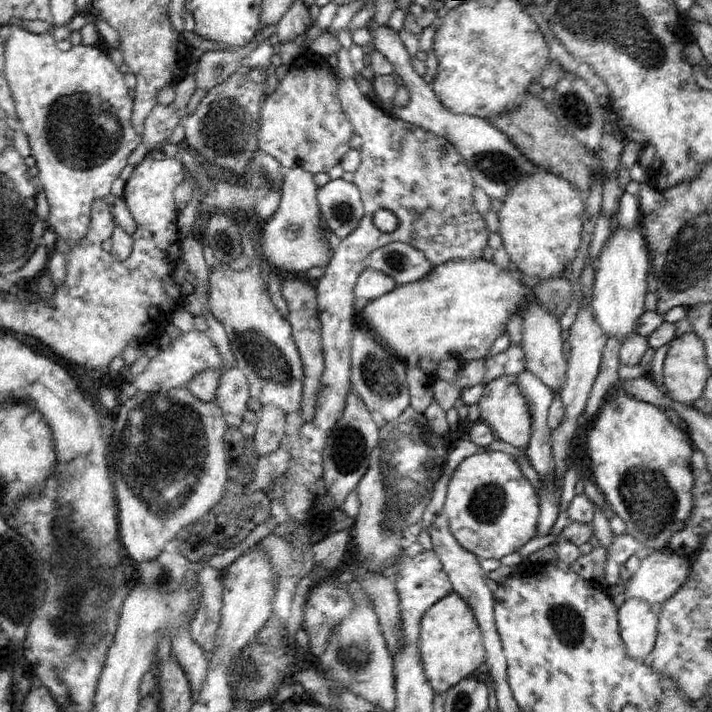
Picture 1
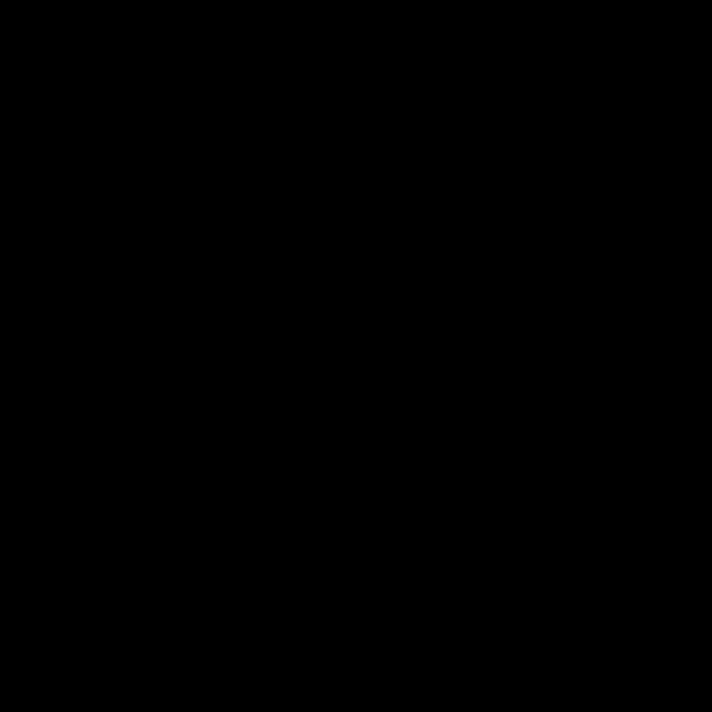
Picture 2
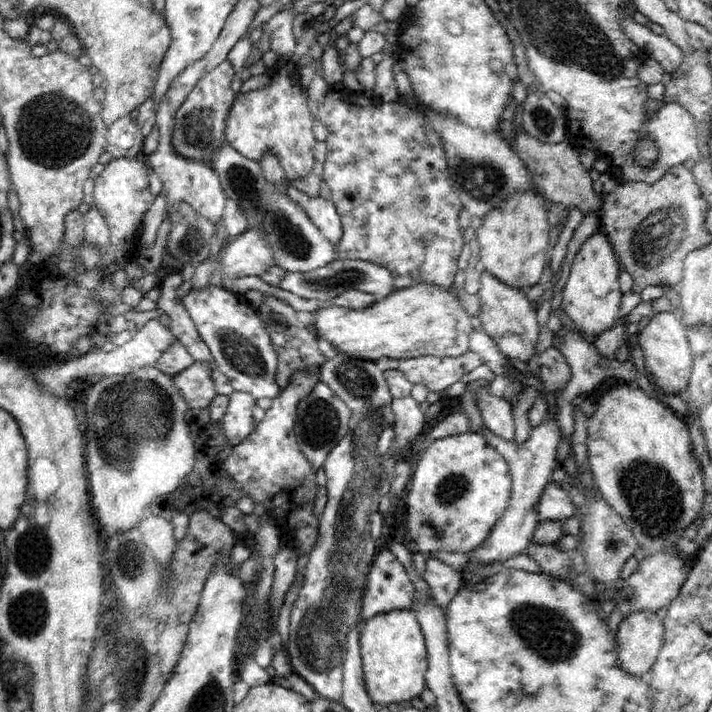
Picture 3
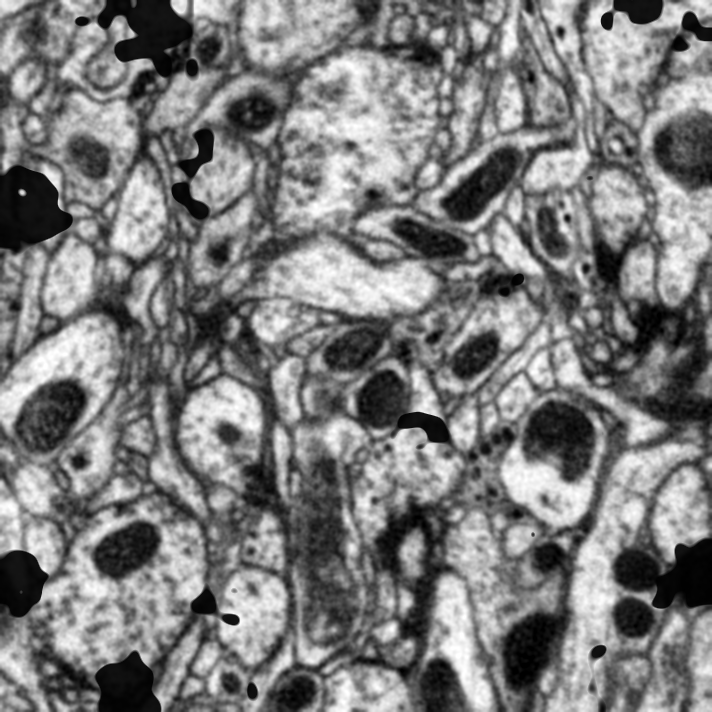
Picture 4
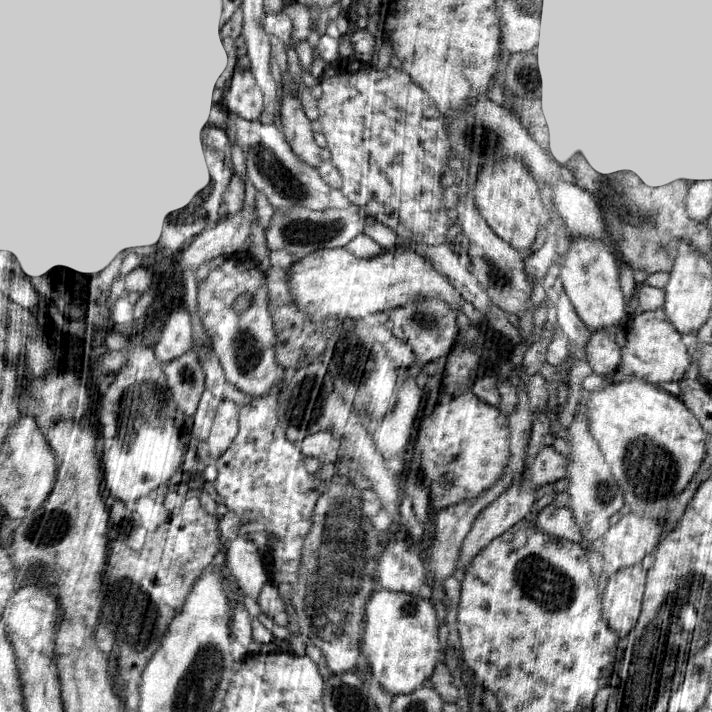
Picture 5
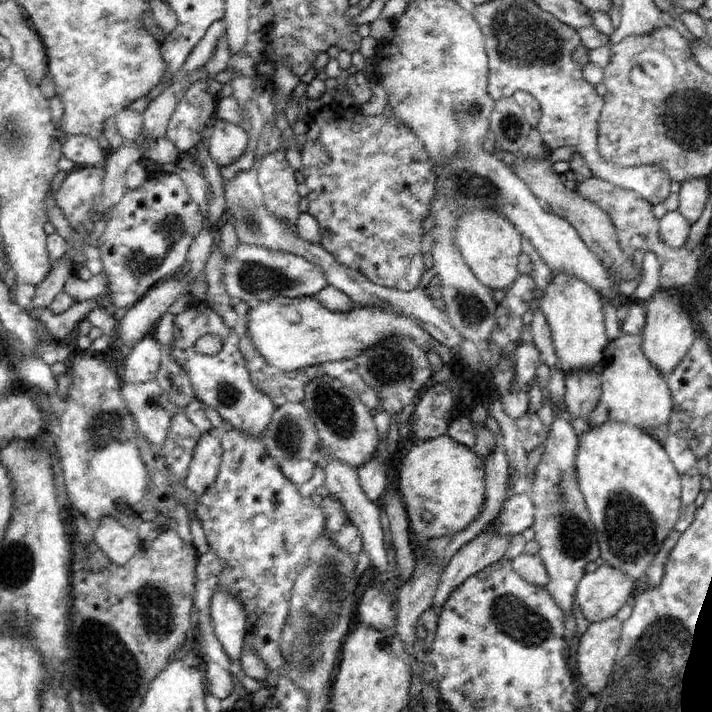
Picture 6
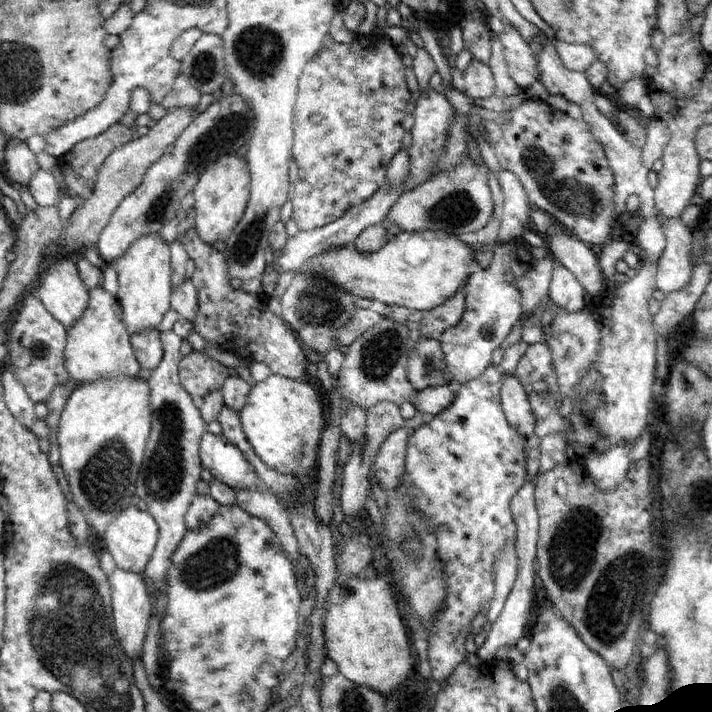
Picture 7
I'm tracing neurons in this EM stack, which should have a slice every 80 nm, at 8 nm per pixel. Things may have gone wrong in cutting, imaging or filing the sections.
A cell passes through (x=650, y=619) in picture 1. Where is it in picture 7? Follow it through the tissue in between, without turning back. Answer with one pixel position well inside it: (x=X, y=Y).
(x=131, y=608)

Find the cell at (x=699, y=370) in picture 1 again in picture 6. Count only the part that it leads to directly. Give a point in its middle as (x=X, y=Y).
(x=635, y=392)

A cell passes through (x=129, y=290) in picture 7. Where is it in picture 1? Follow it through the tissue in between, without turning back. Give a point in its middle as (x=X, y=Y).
(x=621, y=279)

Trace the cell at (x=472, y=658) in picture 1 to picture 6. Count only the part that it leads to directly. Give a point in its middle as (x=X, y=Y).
(x=373, y=684)

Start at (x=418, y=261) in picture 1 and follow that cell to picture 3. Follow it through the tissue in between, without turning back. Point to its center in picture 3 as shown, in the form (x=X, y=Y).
(x=320, y=285)

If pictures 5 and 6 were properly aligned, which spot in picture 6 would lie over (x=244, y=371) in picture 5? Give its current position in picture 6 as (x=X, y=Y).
(x=224, y=401)

